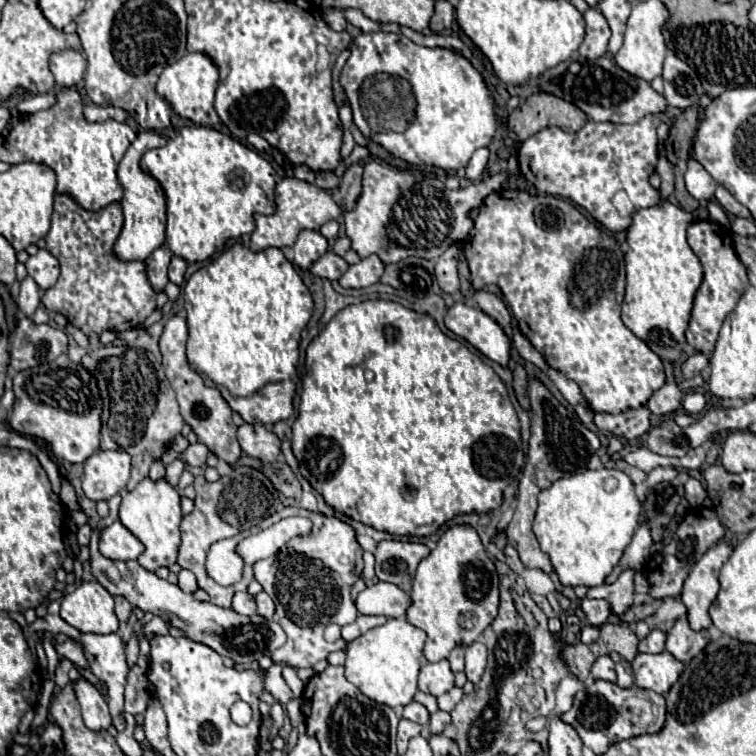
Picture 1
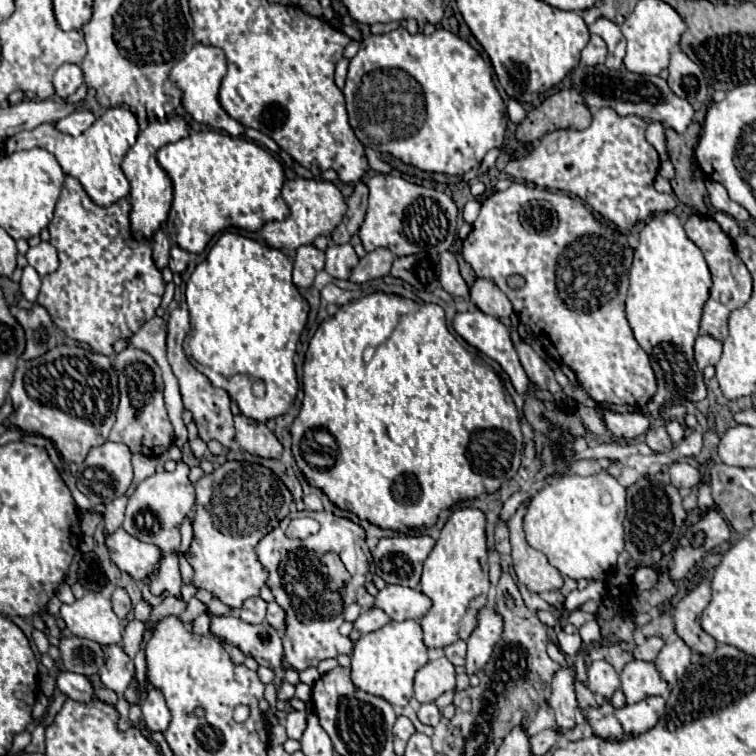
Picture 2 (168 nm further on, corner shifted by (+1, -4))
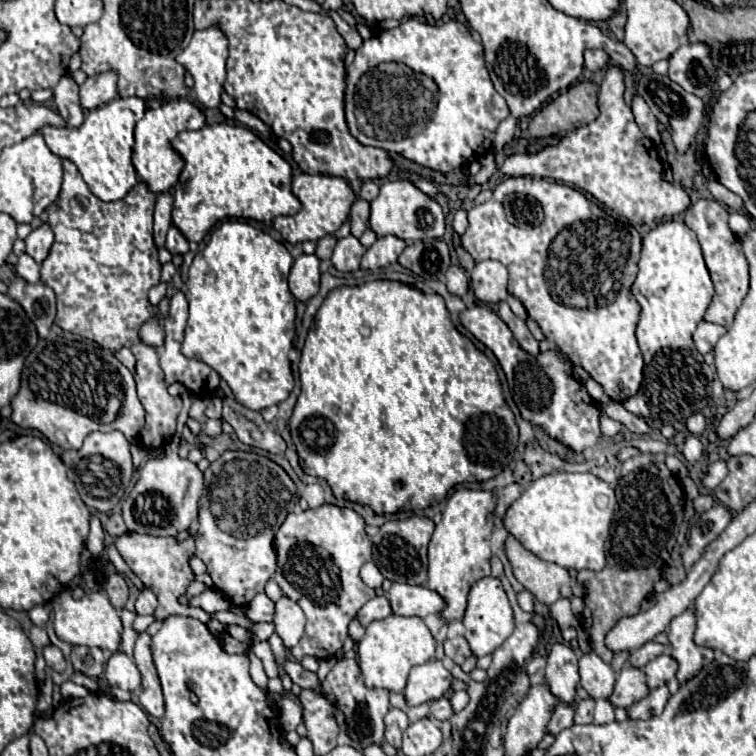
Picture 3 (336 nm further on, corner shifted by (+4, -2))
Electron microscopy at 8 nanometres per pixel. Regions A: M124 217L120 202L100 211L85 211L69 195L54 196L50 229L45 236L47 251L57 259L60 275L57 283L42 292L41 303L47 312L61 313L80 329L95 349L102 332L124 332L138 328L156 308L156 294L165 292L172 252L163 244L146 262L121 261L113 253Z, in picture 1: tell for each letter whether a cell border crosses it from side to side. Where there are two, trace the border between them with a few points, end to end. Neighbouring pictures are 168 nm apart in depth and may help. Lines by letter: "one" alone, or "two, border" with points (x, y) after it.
A: two, border (146, 262), (145, 274), (155, 294)

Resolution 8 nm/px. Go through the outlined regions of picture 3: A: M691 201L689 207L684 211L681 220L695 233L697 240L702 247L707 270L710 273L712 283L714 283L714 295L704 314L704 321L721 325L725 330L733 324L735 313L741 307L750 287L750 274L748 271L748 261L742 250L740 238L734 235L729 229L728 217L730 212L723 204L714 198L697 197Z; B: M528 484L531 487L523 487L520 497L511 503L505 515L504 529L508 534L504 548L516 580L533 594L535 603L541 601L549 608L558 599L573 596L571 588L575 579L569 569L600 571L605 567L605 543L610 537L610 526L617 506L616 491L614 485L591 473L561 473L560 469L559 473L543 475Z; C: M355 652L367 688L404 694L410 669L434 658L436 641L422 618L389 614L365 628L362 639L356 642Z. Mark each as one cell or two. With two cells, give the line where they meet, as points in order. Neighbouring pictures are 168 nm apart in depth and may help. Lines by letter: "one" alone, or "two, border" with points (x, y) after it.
A: one
B: two, border (508, 534), (512, 534), (526, 548), (539, 557), (556, 562), (568, 570)
C: one

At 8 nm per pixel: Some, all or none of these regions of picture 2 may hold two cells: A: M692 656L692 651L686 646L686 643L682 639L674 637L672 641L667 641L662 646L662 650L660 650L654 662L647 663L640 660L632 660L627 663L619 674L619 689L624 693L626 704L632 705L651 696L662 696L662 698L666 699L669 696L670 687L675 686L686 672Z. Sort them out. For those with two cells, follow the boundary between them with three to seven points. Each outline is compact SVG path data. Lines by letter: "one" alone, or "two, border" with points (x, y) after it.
A: two, border (653, 662), (652, 664), (659, 676), (669, 687)

